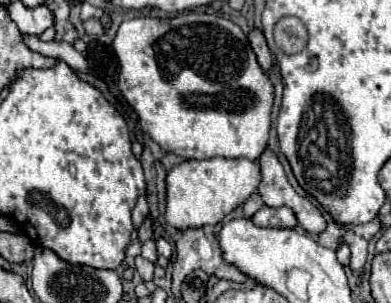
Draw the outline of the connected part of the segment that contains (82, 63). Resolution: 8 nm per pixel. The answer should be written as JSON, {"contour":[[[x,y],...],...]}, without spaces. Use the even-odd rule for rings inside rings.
{"contour":[[[24,36],[24,42],[28,44],[30,50],[42,54],[42,56],[50,56],[50,58],[58,58],[62,62],[66,62],[72,70],[76,72],[90,72],[88,60],[68,42],[42,42],[38,36]]]}

